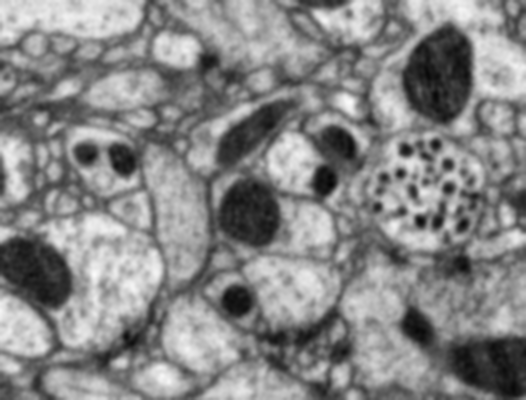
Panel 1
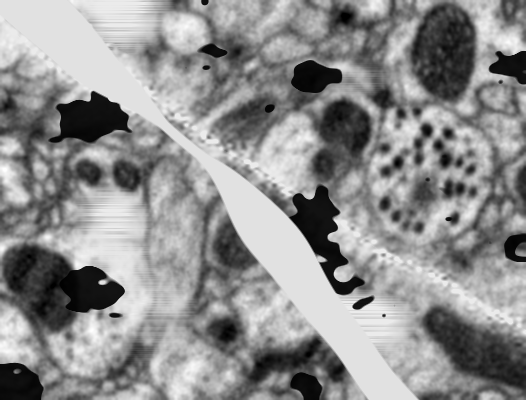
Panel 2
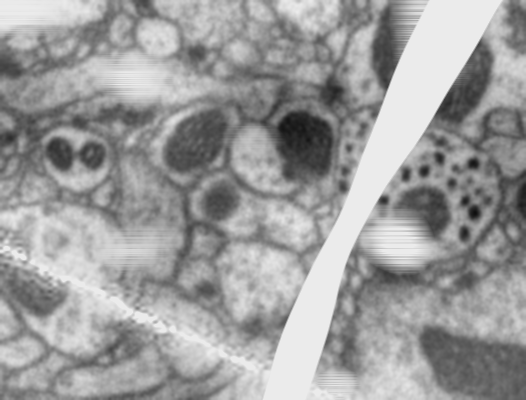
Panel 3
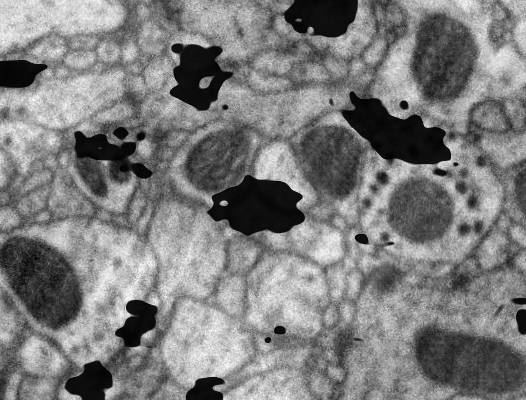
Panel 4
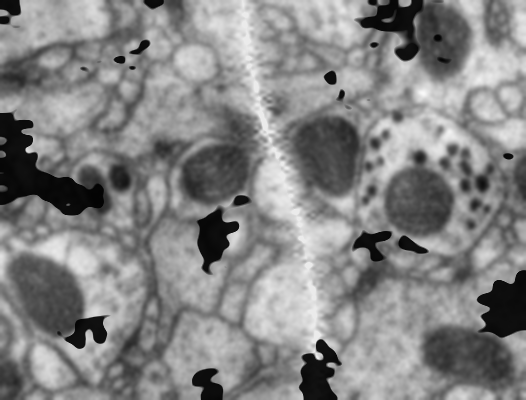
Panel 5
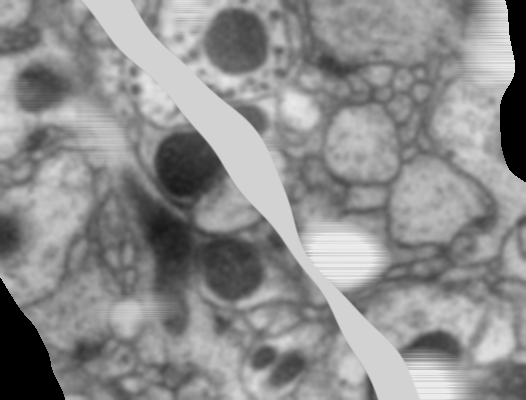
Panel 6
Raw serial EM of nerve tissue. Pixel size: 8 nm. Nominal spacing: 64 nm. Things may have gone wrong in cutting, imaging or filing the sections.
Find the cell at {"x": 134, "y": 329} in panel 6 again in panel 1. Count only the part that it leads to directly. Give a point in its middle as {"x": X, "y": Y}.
{"x": 173, "y": 51}

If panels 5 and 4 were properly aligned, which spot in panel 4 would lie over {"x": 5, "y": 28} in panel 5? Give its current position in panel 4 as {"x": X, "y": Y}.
{"x": 4, "y": 18}

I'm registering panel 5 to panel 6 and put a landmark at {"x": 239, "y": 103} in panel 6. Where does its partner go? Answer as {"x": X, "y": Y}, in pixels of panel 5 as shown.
{"x": 357, "y": 179}

